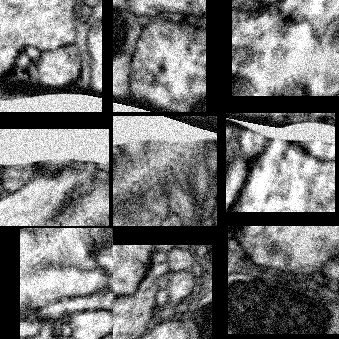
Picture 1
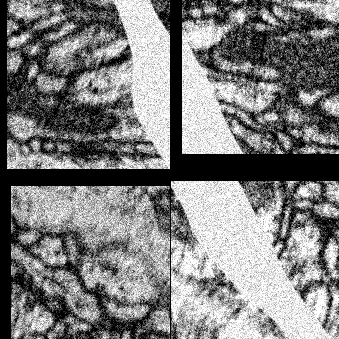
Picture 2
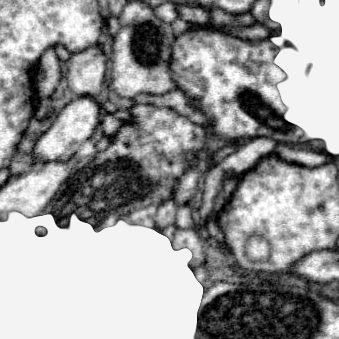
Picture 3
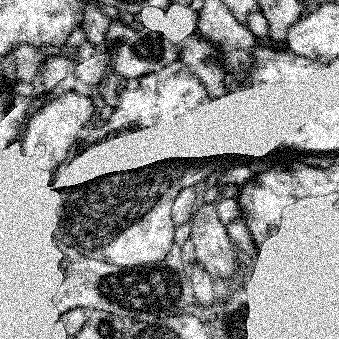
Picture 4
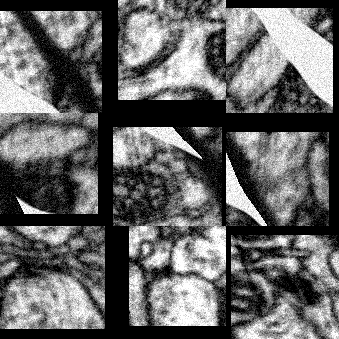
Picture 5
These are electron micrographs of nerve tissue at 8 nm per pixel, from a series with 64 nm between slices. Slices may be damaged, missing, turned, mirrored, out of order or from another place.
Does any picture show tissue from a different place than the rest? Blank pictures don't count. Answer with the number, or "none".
2

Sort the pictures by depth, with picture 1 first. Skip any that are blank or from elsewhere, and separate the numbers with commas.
1, 3, 4, 5

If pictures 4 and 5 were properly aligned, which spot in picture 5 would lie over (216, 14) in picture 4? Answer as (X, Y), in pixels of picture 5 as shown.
(323, 272)

